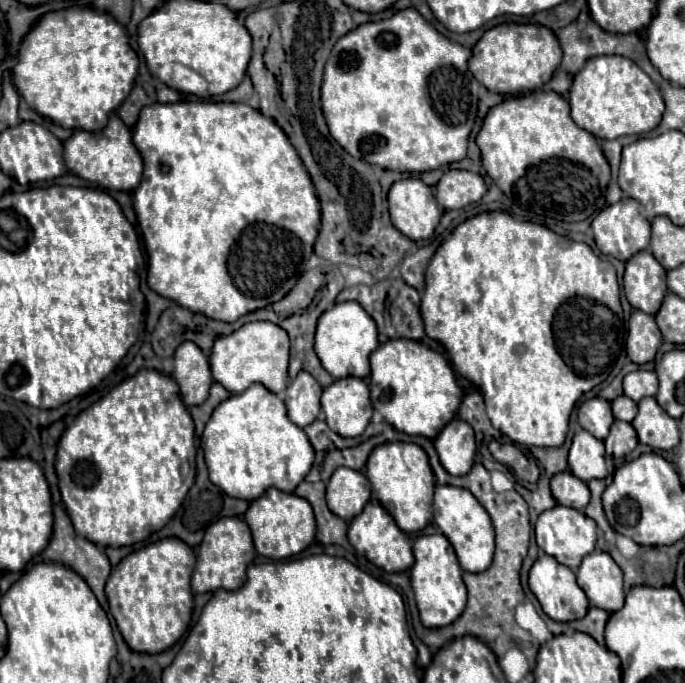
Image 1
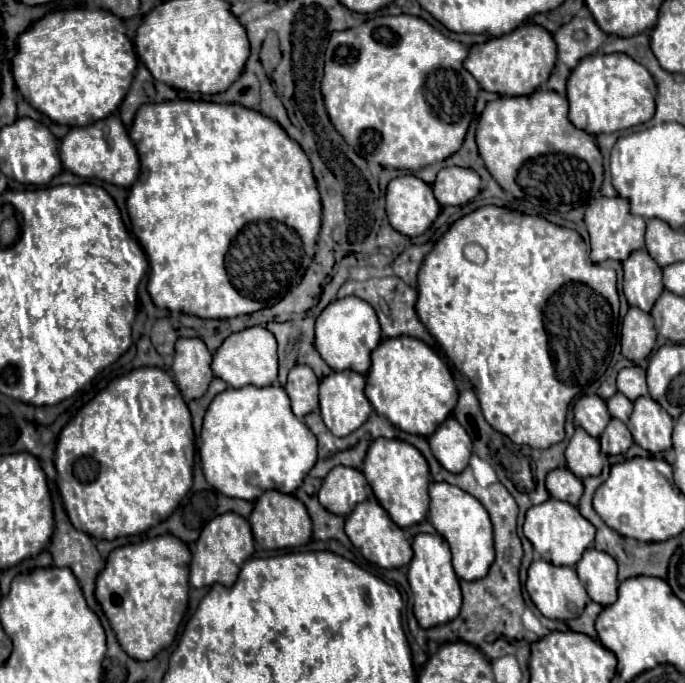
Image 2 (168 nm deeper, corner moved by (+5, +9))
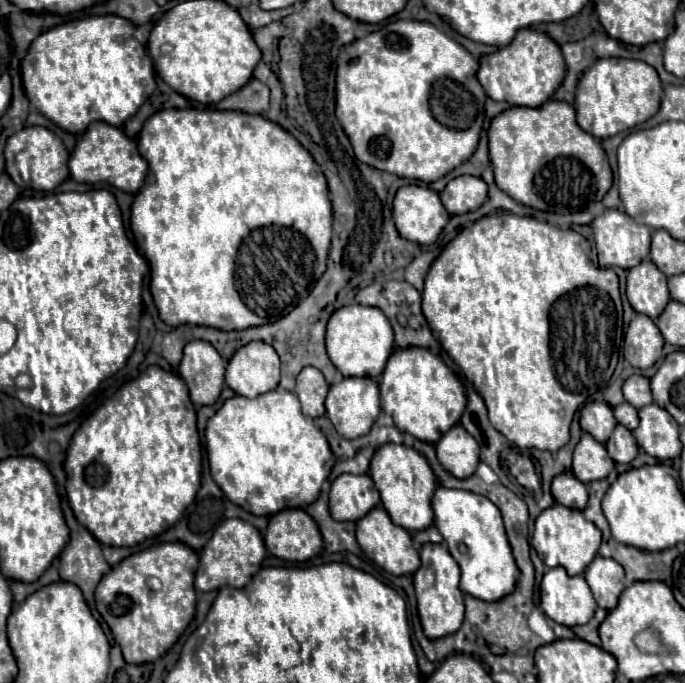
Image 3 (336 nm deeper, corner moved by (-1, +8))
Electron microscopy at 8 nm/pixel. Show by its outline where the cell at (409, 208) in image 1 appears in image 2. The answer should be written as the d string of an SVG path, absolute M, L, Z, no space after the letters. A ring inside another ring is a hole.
M414 174L390 180L386 188L386 214L390 226L406 236L424 234L440 214L432 188Z

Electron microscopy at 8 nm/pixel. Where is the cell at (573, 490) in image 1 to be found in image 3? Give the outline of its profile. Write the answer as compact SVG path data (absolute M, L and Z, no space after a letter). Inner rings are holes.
M562 473L552 481L554 499L570 509L582 511L588 503L588 489L582 481L578 481L572 473Z

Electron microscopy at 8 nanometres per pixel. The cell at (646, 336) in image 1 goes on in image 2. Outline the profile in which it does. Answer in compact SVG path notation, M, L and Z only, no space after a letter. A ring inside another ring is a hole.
M630 308L622 322L622 354L632 360L644 360L656 344L656 328L652 324L652 316L640 308Z

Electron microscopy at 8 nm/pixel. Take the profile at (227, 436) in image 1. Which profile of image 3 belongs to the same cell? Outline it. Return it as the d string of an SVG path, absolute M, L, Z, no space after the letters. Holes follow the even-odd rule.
M274 389L254 399L240 395L228 399L208 421L204 437L212 479L234 505L254 515L274 515L282 509L308 507L318 499L322 483L328 479L334 467L334 455L330 451L326 435L314 425L312 419L304 417L298 397L284 389Z

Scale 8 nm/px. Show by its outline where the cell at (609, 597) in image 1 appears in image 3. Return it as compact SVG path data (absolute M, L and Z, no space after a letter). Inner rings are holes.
M596 557L584 571L584 579L588 581L596 603L610 611L618 605L618 599L624 591L624 569L614 559Z

